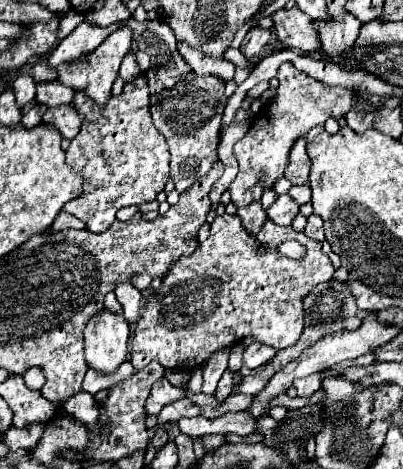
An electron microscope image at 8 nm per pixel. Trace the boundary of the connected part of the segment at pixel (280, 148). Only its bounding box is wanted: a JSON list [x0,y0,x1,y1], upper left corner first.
[228,63,370,207]

